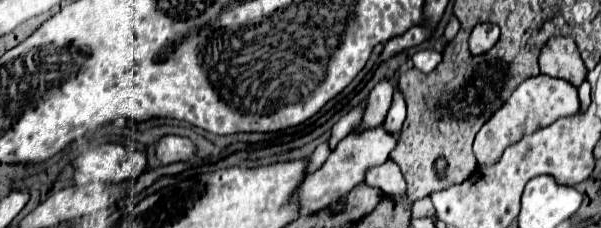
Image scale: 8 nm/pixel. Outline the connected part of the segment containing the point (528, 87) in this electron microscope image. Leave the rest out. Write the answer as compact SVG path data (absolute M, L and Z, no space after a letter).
M545 74L527 78L523 84L519 84L519 88L515 88L511 98L491 116L491 120L487 120L483 124L483 128L477 132L477 138L475 138L477 164L479 166L497 164L499 158L503 156L503 150L507 146L515 144L519 138L533 134L543 126L549 126L557 118L573 116L579 110L581 110L581 100L579 100L577 86L569 84L563 78L553 78L553 76L545 76Z

